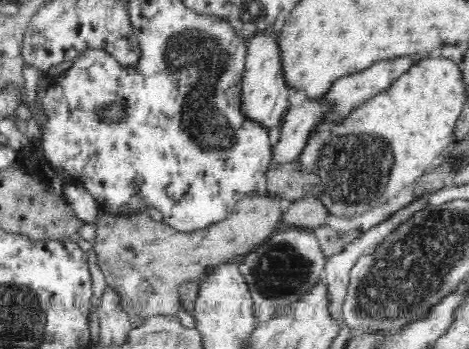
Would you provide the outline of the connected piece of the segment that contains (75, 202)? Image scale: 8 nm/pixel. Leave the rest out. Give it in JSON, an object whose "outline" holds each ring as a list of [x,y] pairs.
{"outline":[[[67,182],[63,186],[64,199],[73,209],[76,218],[84,224],[92,225],[99,217],[101,208],[92,193],[76,182]]]}

